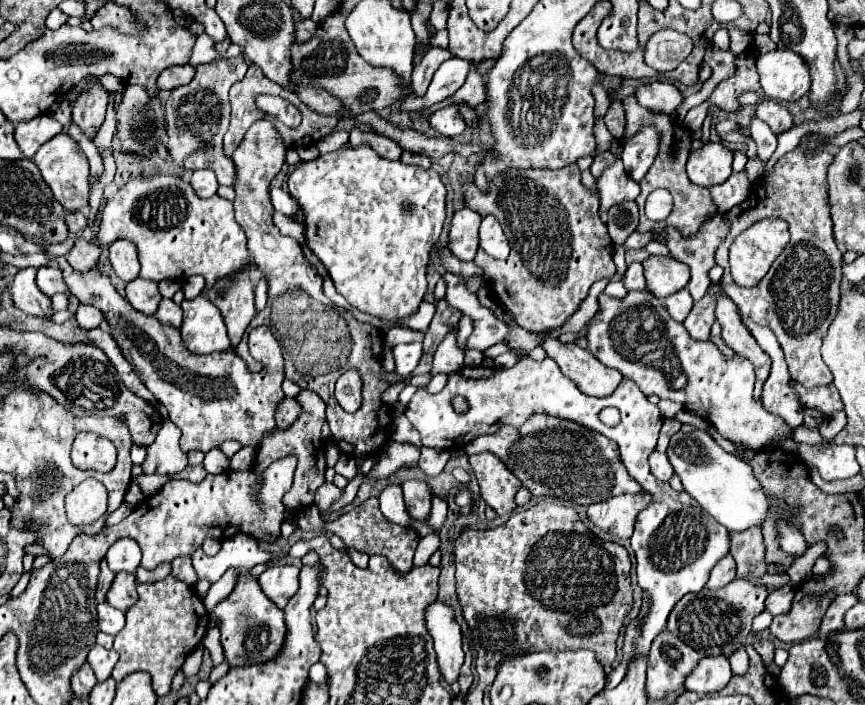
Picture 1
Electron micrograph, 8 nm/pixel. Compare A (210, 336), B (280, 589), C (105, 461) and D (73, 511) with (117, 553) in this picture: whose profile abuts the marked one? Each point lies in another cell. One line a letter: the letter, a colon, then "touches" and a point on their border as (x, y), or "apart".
A: apart
B: apart
C: apart
D: apart

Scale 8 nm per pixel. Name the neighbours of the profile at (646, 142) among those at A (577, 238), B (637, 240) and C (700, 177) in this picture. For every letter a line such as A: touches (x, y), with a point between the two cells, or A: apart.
A: apart
B: apart
C: apart

